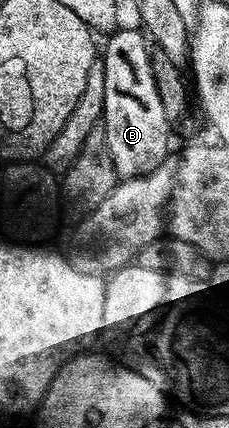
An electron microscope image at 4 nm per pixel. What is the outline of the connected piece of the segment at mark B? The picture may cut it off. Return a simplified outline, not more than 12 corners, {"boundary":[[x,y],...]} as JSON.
{"boundary":[[138,27],[106,37],[101,135],[116,177],[169,155],[167,121]]}

